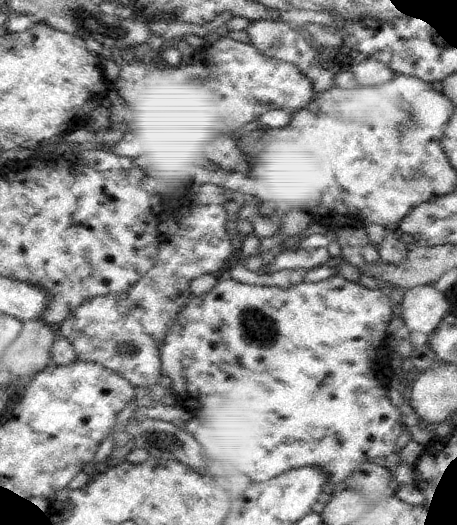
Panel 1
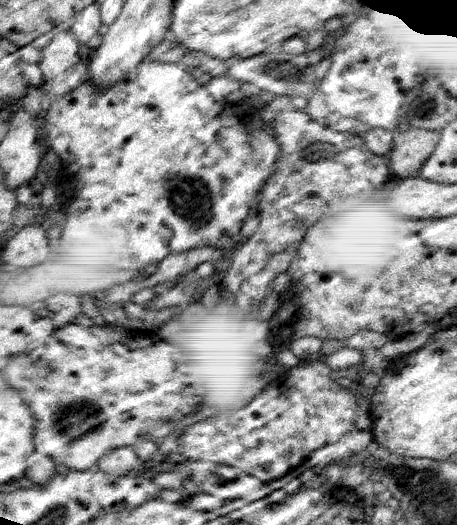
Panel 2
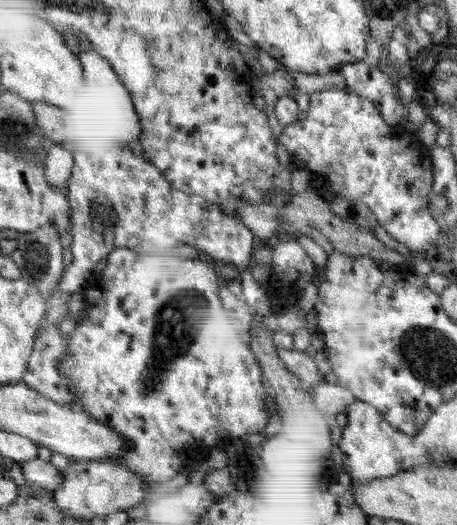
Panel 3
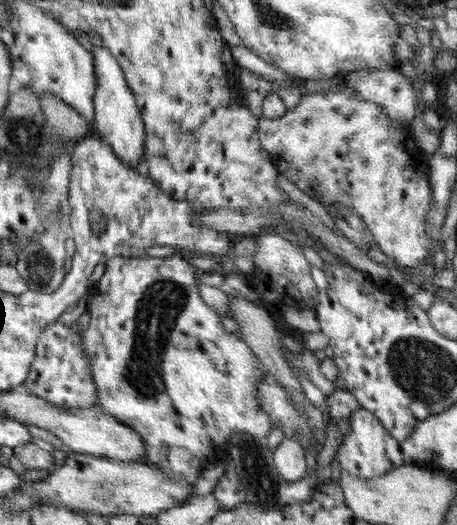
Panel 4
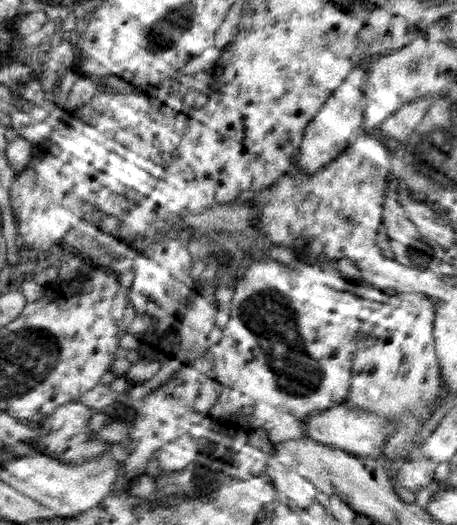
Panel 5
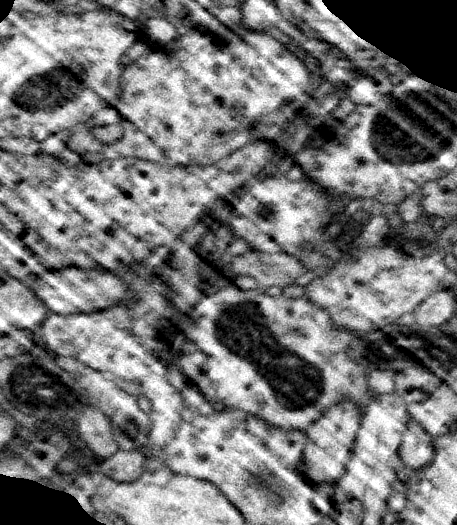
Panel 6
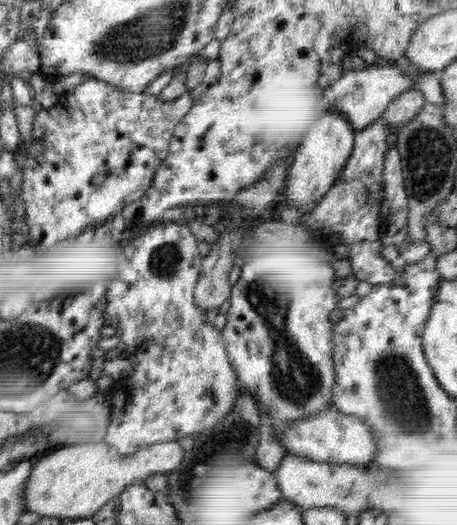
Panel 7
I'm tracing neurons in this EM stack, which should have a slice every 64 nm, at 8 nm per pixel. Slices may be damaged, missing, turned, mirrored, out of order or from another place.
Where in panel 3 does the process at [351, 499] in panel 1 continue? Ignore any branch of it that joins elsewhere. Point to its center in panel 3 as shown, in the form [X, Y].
[41, 474]

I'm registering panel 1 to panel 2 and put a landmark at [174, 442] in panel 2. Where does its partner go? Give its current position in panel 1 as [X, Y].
[314, 87]

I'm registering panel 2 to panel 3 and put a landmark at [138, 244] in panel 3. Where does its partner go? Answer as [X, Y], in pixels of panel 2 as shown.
[273, 171]

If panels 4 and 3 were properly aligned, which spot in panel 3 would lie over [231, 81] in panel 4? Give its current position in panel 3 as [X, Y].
[240, 80]

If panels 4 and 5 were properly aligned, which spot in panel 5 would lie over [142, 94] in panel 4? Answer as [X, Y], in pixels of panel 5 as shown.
[318, 95]

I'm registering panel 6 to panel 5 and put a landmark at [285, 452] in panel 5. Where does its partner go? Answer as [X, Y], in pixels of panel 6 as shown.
[386, 415]

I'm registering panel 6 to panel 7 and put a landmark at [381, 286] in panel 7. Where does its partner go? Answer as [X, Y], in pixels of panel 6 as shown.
[179, 421]

